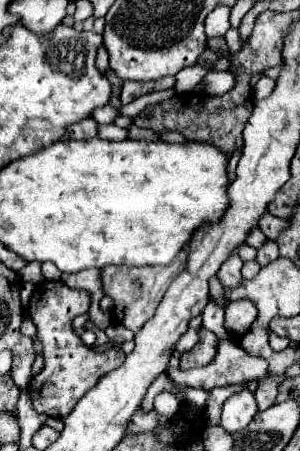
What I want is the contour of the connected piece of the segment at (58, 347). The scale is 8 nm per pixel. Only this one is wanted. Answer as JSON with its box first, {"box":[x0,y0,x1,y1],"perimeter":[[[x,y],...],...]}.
{"box":[29,280,125,418],"perimeter":[[[43,280],[35,286],[35,292],[29,302],[29,316],[37,326],[37,340],[43,344],[45,368],[33,376],[29,382],[29,398],[33,402],[33,410],[47,414],[51,418],[65,418],[67,412],[75,408],[75,404],[83,398],[87,390],[91,390],[101,376],[119,368],[125,360],[125,354],[119,352],[91,352],[89,346],[81,342],[81,338],[73,330],[73,318],[85,314],[89,310],[89,294],[81,290],[71,290],[61,280]]]}

